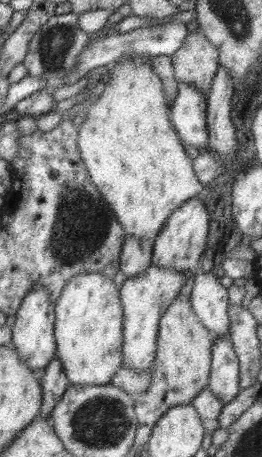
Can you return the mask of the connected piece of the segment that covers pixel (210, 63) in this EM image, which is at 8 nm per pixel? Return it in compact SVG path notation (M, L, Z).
M200 30L188 32L183 44L170 56L174 78L193 85L208 95L213 78L219 70L219 49Z

